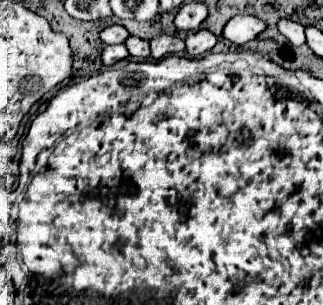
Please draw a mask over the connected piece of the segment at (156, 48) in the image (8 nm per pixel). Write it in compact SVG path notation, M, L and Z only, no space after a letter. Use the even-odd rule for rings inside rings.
M159 35L159 37L153 37L149 43L151 43L151 57L153 59L163 59L165 55L185 51L185 43L177 35Z

